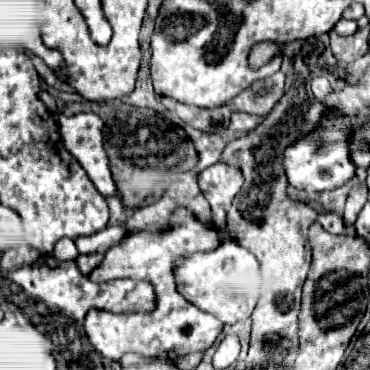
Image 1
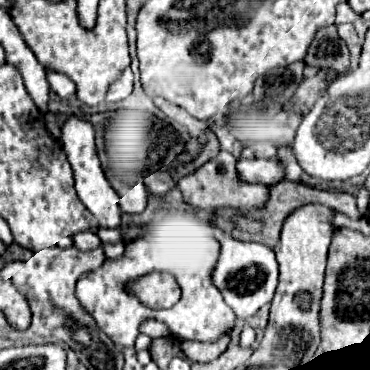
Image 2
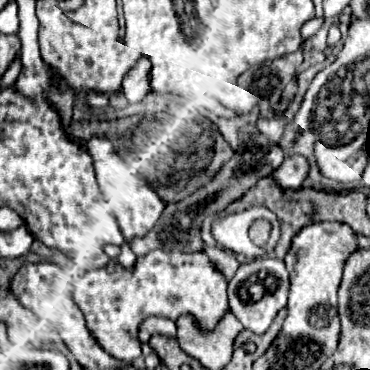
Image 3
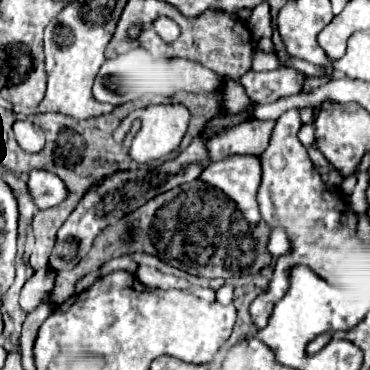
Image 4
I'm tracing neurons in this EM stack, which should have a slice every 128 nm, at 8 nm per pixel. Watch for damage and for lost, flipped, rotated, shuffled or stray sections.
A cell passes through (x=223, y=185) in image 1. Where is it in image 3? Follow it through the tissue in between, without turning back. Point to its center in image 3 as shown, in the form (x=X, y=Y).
(x=294, y=170)

